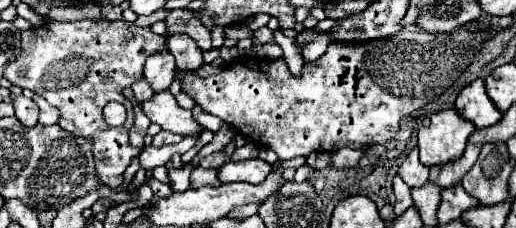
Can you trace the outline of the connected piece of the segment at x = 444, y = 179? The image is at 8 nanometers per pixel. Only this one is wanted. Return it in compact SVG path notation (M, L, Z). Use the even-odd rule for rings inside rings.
M468 144L464 150L464 158L460 158L460 162L448 162L448 166L432 166L430 182L440 188L456 186L462 180L462 176L476 164L478 154L480 154L480 146Z

